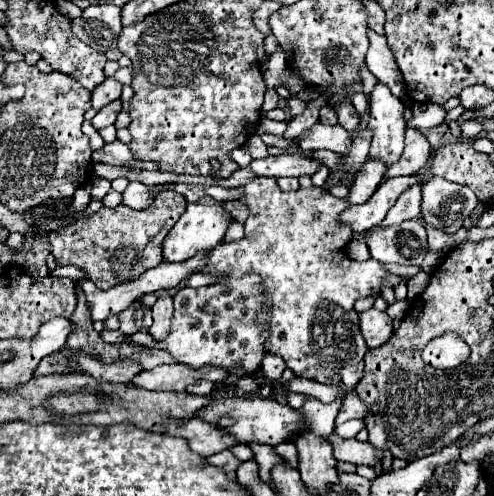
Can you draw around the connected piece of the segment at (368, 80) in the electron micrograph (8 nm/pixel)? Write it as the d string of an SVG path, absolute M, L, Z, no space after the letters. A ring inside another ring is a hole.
M362 62L362 68L360 68L360 76L362 76L362 86L364 86L364 90L362 90L362 94L366 96L366 100L370 100L370 94L372 94L372 90L374 90L374 86L376 86L376 76L366 68L366 64Z

